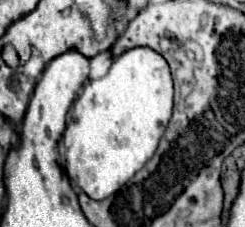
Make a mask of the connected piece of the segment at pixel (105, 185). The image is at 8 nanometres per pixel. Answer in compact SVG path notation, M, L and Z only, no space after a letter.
M135 47L113 59L103 79L87 81L71 105L63 133L65 171L91 199L117 193L155 153L173 109L173 79L163 55Z

